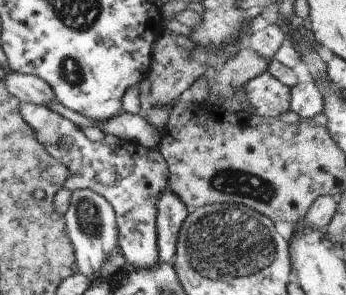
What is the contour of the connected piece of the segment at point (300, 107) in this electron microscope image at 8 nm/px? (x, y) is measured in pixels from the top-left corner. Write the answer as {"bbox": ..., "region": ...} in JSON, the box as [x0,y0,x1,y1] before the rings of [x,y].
{"bbox":[289,82,323,119],"region":[[[314,82],[297,83],[291,88],[289,110],[309,119],[323,112],[323,98]]]}

